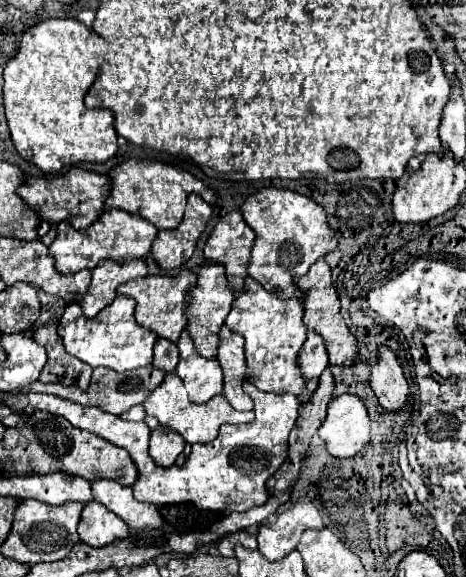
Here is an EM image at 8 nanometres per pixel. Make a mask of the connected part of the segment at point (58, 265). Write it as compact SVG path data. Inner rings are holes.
M110 208L104 212L104 218L98 218L86 230L74 230L68 222L56 226L56 238L50 244L50 256L54 258L54 268L60 274L74 274L78 270L94 270L102 260L126 262L130 258L142 258L150 252L150 246L158 234L158 228L138 214L130 214L120 208Z

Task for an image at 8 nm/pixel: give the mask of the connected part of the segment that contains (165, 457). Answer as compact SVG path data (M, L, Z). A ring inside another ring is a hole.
M160 424L150 436L150 456L160 466L172 466L184 450L184 444L184 438L176 430Z

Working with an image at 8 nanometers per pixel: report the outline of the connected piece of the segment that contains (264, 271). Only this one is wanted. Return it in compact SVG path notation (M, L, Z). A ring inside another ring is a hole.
M262 188L246 198L242 214L248 226L256 232L248 274L266 290L276 292L282 300L304 300L304 292L294 284L294 278L304 276L318 258L332 252L338 244L336 232L330 228L324 208L292 190Z

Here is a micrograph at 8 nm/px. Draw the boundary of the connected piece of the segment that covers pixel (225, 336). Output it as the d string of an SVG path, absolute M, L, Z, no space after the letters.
M228 326L220 332L218 362L224 370L224 396L236 410L252 410L252 398L242 390L246 358L244 358L244 338L232 332Z

